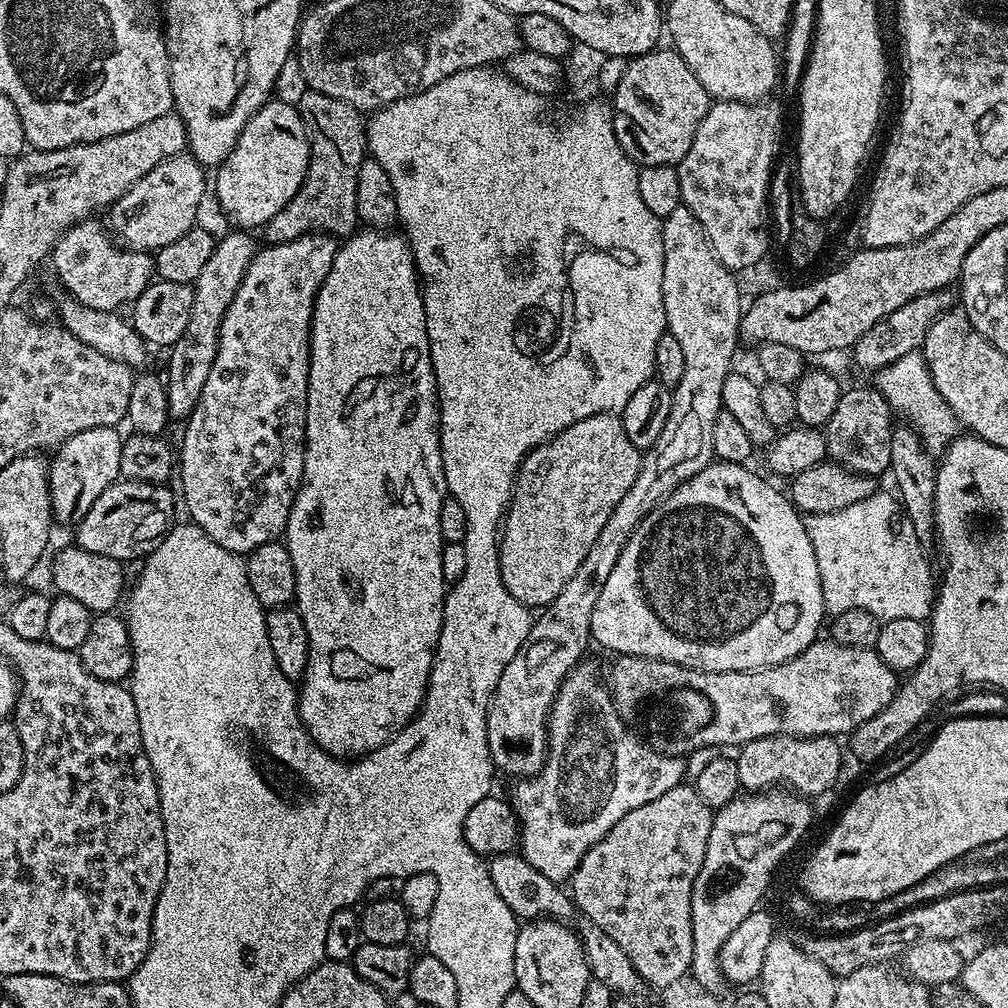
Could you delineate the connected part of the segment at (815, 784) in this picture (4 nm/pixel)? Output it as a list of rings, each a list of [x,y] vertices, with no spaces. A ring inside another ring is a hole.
[[[767,736],[739,745],[734,759],[741,789],[763,792],[783,786],[805,798],[820,796],[836,784],[844,764],[845,749],[835,736]]]

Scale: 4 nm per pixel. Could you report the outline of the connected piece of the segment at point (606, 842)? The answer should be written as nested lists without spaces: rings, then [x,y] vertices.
[[[681,782],[674,790],[666,790],[654,802],[630,810],[594,844],[574,870],[570,881],[570,895],[585,920],[594,922],[598,930],[610,934],[618,946],[630,958],[634,970],[645,985],[654,984],[665,990],[672,982],[690,972],[694,954],[694,930],[692,929],[692,891],[706,858],[706,846],[710,838],[713,809],[702,802],[691,783]]]

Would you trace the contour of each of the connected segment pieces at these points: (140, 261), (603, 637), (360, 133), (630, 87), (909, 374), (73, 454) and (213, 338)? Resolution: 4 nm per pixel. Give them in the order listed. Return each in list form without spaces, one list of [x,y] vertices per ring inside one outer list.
[[[96,218],[86,219],[81,224],[67,228],[60,235],[59,242],[52,247],[50,264],[56,267],[56,276],[64,283],[63,291],[67,295],[82,302],[82,306],[115,312],[123,309],[123,304],[131,305],[153,283],[154,260],[147,252],[121,246],[105,225],[104,228]]]
[[[713,462],[707,464],[698,474],[694,474],[692,478],[686,482],[682,482],[670,495],[664,497],[657,504],[656,509],[634,530],[634,534],[630,534],[630,538],[626,542],[626,546],[622,550],[622,554],[618,554],[618,562],[614,565],[610,578],[606,578],[606,586],[602,586],[602,594],[598,597],[598,602],[594,605],[594,614],[592,615],[592,634],[591,639],[596,640],[604,648],[609,648],[612,654],[621,656],[645,656],[646,658],[654,658],[662,662],[674,662],[678,666],[686,666],[687,668],[697,668],[698,670],[706,670],[707,672],[756,672],[760,668],[773,668],[779,664],[784,664],[788,660],[792,660],[798,654],[802,654],[812,644],[816,643],[821,635],[820,623],[826,620],[824,610],[824,599],[822,598],[822,582],[818,574],[818,558],[814,558],[814,546],[810,542],[810,534],[805,517],[801,515],[795,504],[787,495],[784,496],[771,484],[771,479],[763,480],[756,472],[751,472],[751,467],[743,464],[725,464],[723,462]]]
[[[308,90],[302,94],[299,102],[300,117],[304,129],[308,132],[308,172],[304,175],[302,186],[290,202],[270,222],[263,225],[265,241],[268,244],[281,244],[299,236],[306,236],[309,232],[322,232],[337,238],[347,238],[357,231],[356,195],[358,194],[358,166],[366,158],[368,138],[366,135],[365,117],[355,108],[338,98],[330,98],[330,94],[322,94]]]
[[[668,46],[631,57],[625,63],[614,99],[612,125],[616,137],[625,154],[640,166],[680,164],[710,107],[706,86],[694,78],[694,70]]]
[[[919,351],[906,354],[898,358],[898,362],[881,368],[875,373],[874,386],[887,398],[893,410],[897,413],[904,412],[905,418],[908,419],[905,421],[916,429],[917,434],[924,441],[924,447],[929,452],[943,453],[944,449],[956,439],[958,435],[956,416],[942,398],[942,394],[938,394],[928,364]]]
[[[98,426],[94,430],[82,430],[82,434],[74,434],[67,442],[55,449],[48,465],[48,485],[50,486],[50,502],[52,515],[57,521],[71,525],[79,522],[94,502],[98,502],[98,494],[121,479],[120,463],[122,462],[122,446],[124,440],[116,428]]]
[[[232,230],[217,239],[214,254],[206,261],[206,267],[192,285],[194,306],[190,306],[190,322],[182,338],[172,345],[168,356],[168,376],[164,380],[166,398],[168,399],[168,415],[173,421],[183,421],[194,410],[200,400],[202,386],[206,386],[206,378],[210,374],[210,366],[214,366],[214,354],[218,354],[218,334],[222,326],[222,318],[258,251],[258,244],[251,240],[244,230]]]

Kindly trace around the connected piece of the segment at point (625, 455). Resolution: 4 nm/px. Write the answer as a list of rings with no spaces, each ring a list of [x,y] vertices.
[[[611,412],[594,414],[590,418],[582,418],[582,422],[574,422],[524,457],[520,469],[516,471],[512,503],[502,521],[502,535],[498,540],[498,574],[506,590],[514,594],[518,602],[530,610],[543,610],[554,602],[554,598],[558,598],[558,594],[562,594],[562,586],[578,574],[582,558],[590,554],[590,546],[594,546],[598,534],[602,534],[602,526],[606,526],[606,518],[614,514],[614,506],[618,506],[626,490],[634,486],[641,459],[641,449],[626,438],[623,419]]]

